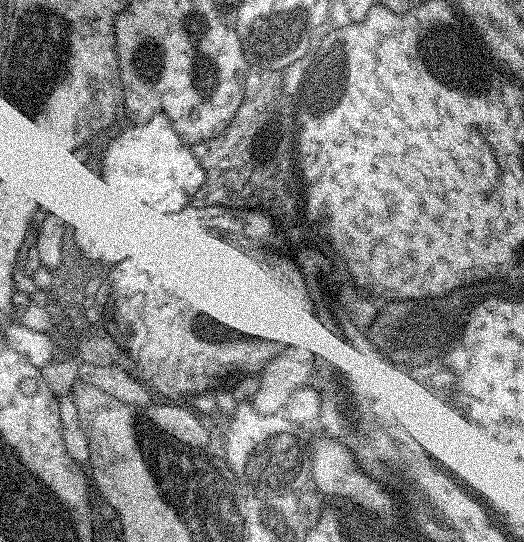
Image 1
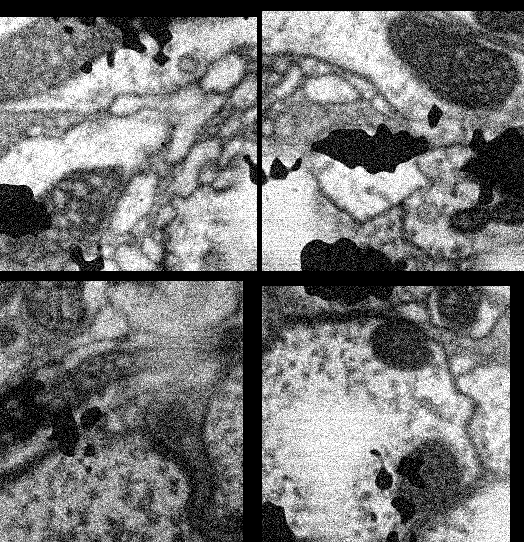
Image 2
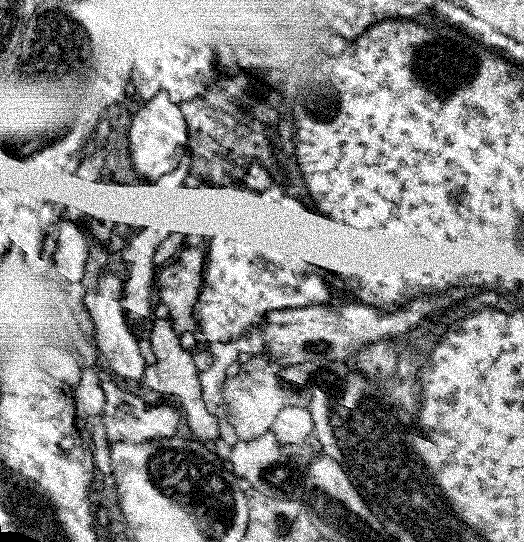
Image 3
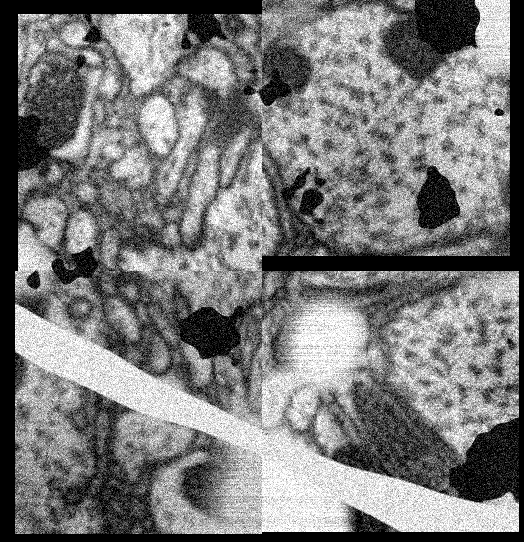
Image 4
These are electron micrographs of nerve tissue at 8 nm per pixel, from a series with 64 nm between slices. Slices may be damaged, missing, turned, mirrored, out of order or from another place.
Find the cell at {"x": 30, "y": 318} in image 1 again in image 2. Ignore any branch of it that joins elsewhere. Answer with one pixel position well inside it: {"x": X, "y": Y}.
{"x": 252, "y": 86}

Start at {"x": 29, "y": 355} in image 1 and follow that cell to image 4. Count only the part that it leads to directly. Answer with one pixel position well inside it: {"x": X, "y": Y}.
{"x": 118, "y": 314}

